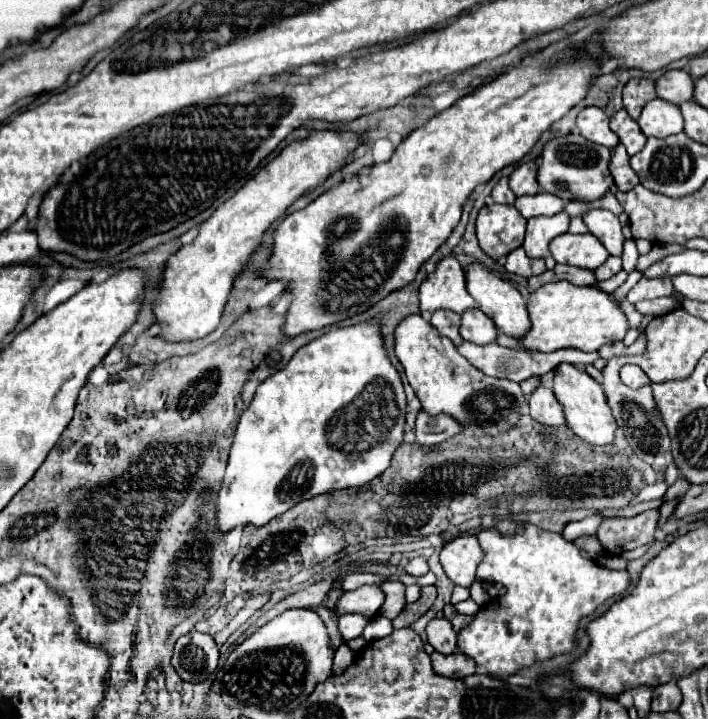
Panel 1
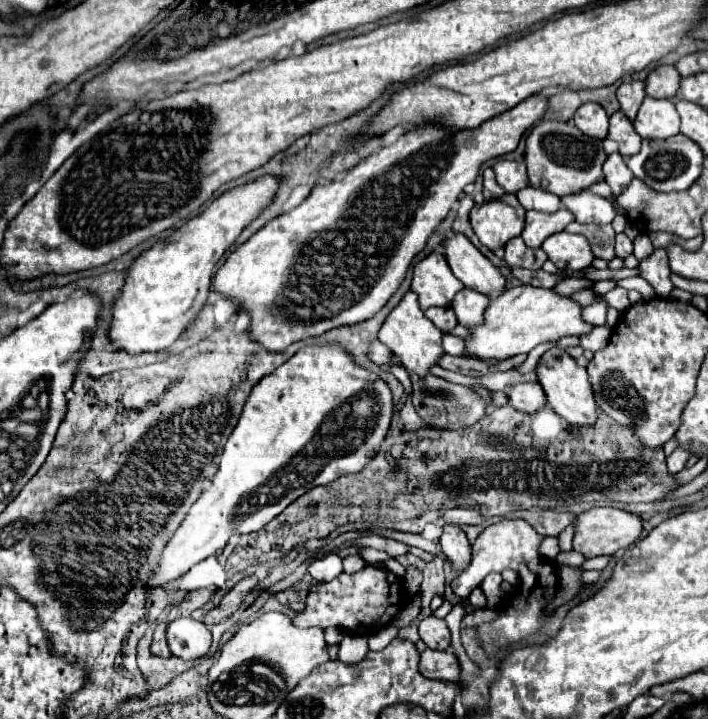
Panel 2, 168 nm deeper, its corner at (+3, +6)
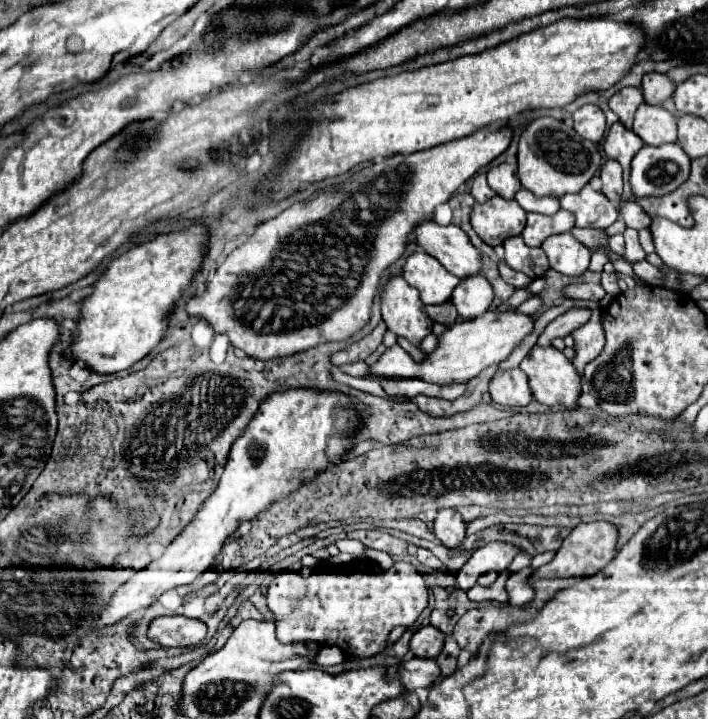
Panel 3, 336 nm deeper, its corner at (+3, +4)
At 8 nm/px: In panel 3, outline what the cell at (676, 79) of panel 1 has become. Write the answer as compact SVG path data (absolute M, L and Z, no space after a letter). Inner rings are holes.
M647 73L641 83L645 103L649 105L661 105L663 101L667 101L673 95L675 87L677 85L673 83L673 79L669 79L665 73Z

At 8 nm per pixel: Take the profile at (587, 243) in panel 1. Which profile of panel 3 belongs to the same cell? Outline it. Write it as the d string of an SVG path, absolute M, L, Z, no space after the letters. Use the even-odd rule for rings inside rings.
M571 233L547 237L541 249L549 259L549 267L563 275L577 277L577 275L583 275L589 267L591 251L581 241L577 241Z

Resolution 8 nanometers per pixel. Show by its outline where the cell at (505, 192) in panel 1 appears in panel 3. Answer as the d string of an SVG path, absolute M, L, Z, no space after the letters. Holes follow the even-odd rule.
M481 173L481 175L477 175L477 177L473 179L471 195L477 199L477 203L485 203L485 201L489 201L491 197L495 197L495 191L487 185L487 179L485 179L485 175L483 175L483 173Z

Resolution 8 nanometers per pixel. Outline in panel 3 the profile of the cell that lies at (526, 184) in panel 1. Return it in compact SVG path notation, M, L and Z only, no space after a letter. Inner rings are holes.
M501 163L497 167L491 167L487 171L487 181L489 187L505 199L513 199L515 193L521 189L521 183L517 179L517 165L511 163Z

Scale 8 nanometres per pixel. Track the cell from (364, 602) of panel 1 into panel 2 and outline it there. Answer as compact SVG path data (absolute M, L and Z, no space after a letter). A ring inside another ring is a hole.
M363 567L357 573L341 573L329 583L315 583L309 587L305 609L295 615L291 621L295 627L339 627L343 631L355 631L359 627L369 629L371 633L379 631L381 627L389 625L397 611L407 603L403 579L391 573L385 567Z

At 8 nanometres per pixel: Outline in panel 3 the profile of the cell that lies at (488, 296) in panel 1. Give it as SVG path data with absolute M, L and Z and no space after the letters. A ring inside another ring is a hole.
M423 221L415 229L415 239L459 279L467 279L483 271L481 253L473 247L473 243L469 243L469 237L457 225L441 227L435 221Z

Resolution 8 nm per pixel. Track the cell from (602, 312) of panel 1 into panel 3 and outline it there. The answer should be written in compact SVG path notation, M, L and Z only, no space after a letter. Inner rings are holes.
M515 307L505 311L489 309L487 313L475 319L467 319L451 325L449 331L445 331L439 337L439 347L433 353L429 353L429 357L421 365L417 365L409 357L409 353L405 353L399 345L393 345L381 355L381 359L375 365L371 365L371 373L385 377L419 377L423 381L437 385L465 383L477 377L483 369L505 361L515 351L515 347L519 347L525 341L525 337L533 333L533 329L535 329L535 319L527 313L517 311Z

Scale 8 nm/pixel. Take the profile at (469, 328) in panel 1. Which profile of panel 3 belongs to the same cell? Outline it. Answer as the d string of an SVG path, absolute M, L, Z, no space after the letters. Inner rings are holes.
M473 275L473 279L469 277L455 287L451 301L461 317L473 319L491 307L493 289L483 275Z

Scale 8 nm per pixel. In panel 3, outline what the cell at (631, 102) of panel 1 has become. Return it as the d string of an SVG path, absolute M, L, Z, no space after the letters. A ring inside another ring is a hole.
M623 87L609 99L609 107L613 113L619 115L625 127L633 125L633 115L637 107L643 103L643 93L639 87Z

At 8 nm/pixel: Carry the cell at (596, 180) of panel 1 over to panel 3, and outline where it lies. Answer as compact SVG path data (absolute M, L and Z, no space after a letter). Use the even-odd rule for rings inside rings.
M553 117L535 119L519 139L519 181L535 195L563 197L581 191L601 167L599 145L583 139L577 131Z

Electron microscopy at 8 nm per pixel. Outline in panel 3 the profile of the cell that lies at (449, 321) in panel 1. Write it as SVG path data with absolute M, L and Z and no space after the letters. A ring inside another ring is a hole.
M451 301L441 303L441 305L429 305L425 307L427 315L435 321L435 323L443 323L443 325L453 325L457 321L457 309L453 307Z

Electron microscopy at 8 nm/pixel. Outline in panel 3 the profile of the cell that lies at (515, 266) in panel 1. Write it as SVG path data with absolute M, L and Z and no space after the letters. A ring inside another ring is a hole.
M521 237L505 239L503 247L505 247L505 263L515 271L521 271L521 273L537 279L537 277L543 277L545 271L549 269L543 249L527 247Z

